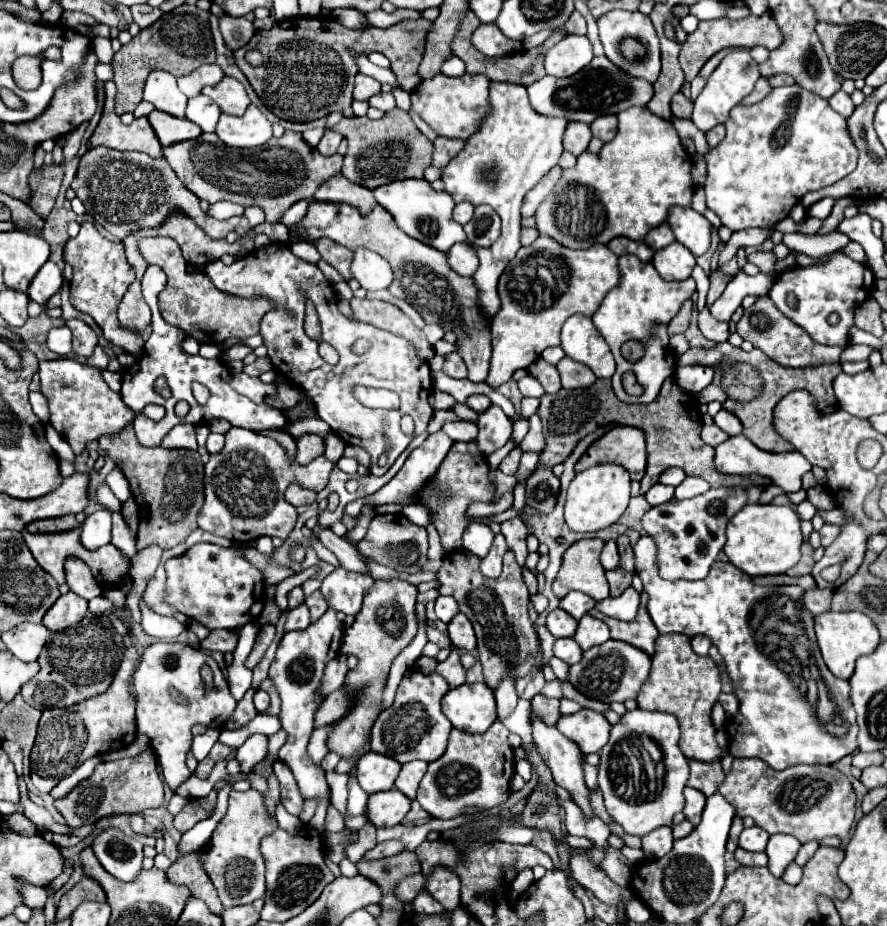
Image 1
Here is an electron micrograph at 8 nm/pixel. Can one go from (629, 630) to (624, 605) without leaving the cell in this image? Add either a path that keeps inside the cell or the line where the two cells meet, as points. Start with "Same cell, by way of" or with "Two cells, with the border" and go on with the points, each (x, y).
Two cells, with the border (595, 608), (608, 617), (622, 621), (633, 621), (634, 617), (638, 614), (641, 595)

